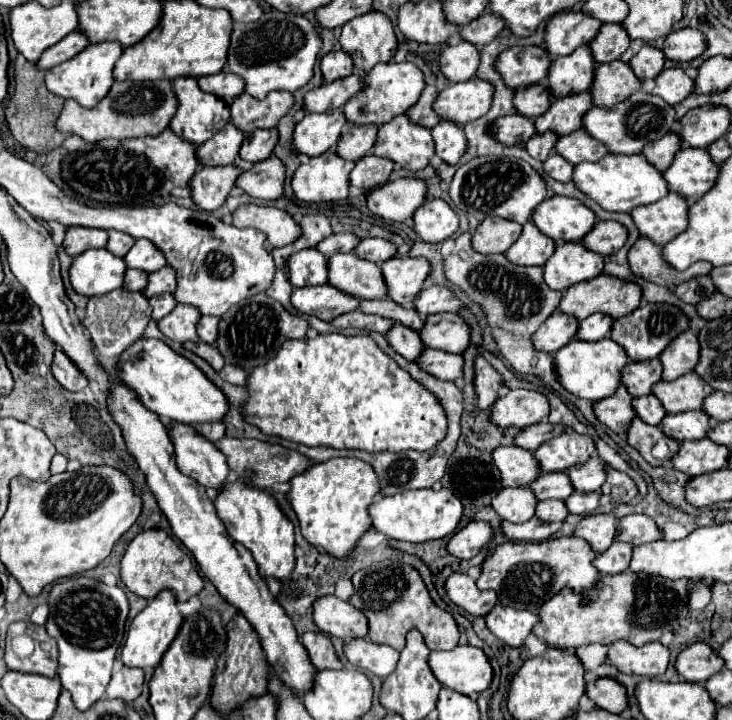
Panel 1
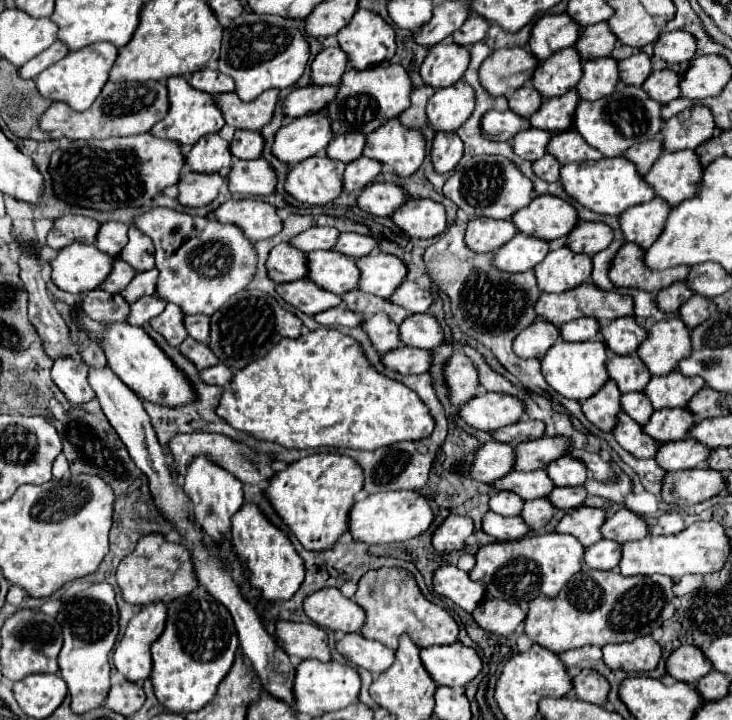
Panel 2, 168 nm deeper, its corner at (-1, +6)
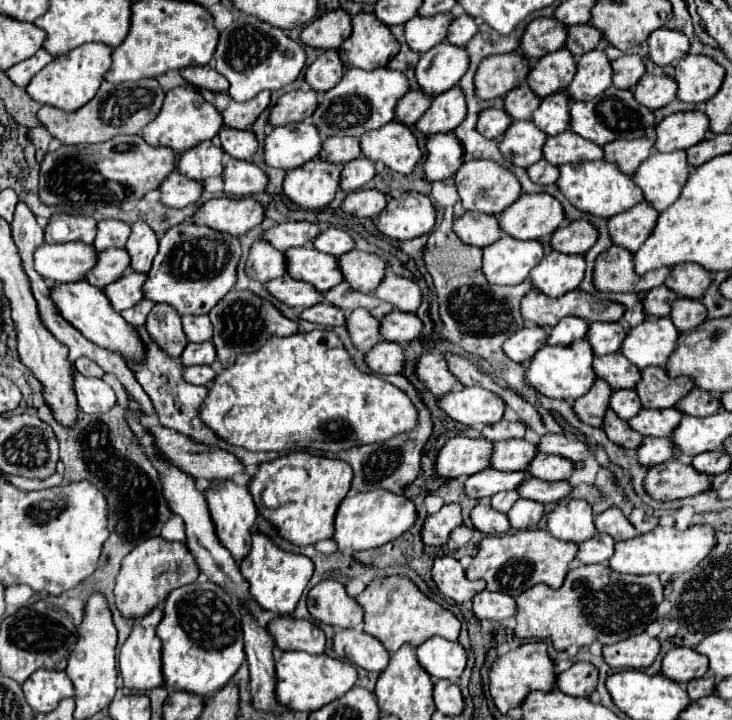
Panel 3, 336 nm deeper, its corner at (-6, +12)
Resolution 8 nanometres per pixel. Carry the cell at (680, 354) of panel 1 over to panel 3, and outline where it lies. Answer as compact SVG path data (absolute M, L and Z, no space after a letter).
M648 318L630 328L620 352L638 368L664 366L674 352L678 330L668 318Z

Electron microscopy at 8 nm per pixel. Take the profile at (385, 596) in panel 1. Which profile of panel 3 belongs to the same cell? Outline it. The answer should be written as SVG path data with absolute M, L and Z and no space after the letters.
M390 576L384 580L374 580L356 598L356 602L364 608L364 632L378 638L390 654L404 644L418 648L430 636L442 636L454 642L460 632L458 618L434 600L426 598L408 578Z

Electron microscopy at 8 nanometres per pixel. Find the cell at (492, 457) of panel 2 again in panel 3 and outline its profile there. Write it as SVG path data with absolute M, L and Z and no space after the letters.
M454 436L442 446L442 450L438 450L434 472L442 478L468 478L484 468L490 468L492 446L494 444L490 440Z

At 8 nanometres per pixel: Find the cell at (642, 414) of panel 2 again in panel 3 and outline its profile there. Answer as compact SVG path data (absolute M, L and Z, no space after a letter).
M614 390L610 396L610 410L614 410L622 420L630 420L642 410L642 406L634 390Z

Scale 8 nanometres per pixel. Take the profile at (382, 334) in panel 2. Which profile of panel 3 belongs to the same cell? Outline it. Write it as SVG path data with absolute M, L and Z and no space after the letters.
M358 308L346 316L346 330L354 348L358 348L360 352L368 352L380 340L380 322L364 308Z

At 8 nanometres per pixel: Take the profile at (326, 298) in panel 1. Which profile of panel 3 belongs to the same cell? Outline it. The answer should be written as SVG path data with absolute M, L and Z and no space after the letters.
M280 276L276 280L270 280L264 284L264 288L280 302L284 302L290 308L306 308L314 306L322 300L322 294L318 294L310 284L294 280L290 276Z

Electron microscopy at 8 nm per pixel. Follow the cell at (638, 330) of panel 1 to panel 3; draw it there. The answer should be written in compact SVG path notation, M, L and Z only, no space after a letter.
M594 322L590 324L590 332L586 334L592 352L596 356L604 356L604 354L614 354L620 350L622 340L626 338L626 330L614 322L614 324L602 324L602 322Z

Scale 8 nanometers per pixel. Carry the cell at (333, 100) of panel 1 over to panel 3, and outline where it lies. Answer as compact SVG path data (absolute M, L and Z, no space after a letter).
M294 90L284 94L276 106L270 110L268 122L272 126L286 126L302 122L312 116L318 106L318 94L314 90Z

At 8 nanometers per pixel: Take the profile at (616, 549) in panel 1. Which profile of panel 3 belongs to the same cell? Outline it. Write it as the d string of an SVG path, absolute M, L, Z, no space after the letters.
M594 534L590 540L578 544L576 558L582 564L608 564L614 552L614 540L606 534Z

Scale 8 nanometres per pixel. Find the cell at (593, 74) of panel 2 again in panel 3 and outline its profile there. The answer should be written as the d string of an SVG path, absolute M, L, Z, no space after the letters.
M604 50L586 52L578 60L578 68L574 80L566 88L570 100L592 100L612 86L612 68Z

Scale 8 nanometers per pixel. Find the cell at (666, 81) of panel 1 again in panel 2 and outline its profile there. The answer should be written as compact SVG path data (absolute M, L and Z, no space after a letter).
M665 68L659 72L651 72L647 82L643 84L643 90L651 98L655 98L659 104L667 104L681 94L679 92L679 80L681 80L681 76L677 72L673 72L671 68Z

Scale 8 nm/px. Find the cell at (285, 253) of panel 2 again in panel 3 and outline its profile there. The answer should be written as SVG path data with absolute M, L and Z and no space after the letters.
M256 240L250 246L246 260L246 274L258 282L268 282L286 274L284 254L272 248L266 240Z

